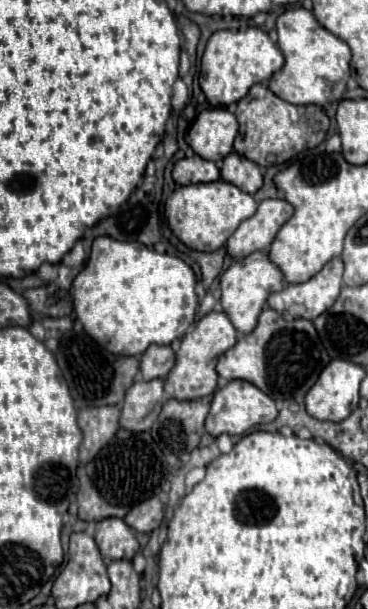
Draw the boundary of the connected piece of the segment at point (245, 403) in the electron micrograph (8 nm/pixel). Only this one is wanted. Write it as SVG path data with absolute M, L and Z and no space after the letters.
M230 381L226 387L218 389L212 399L210 415L206 417L206 431L214 437L228 433L228 435L242 435L244 431L260 425L260 423L270 423L278 415L274 401L262 393L258 387L250 385L248 381Z

